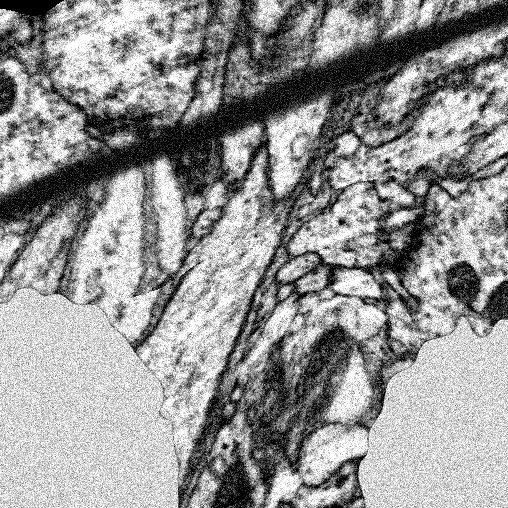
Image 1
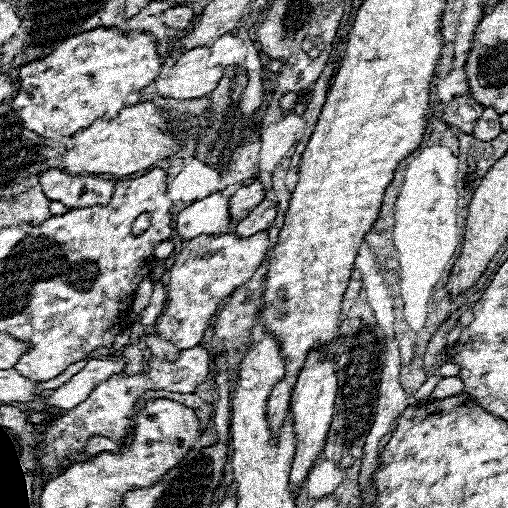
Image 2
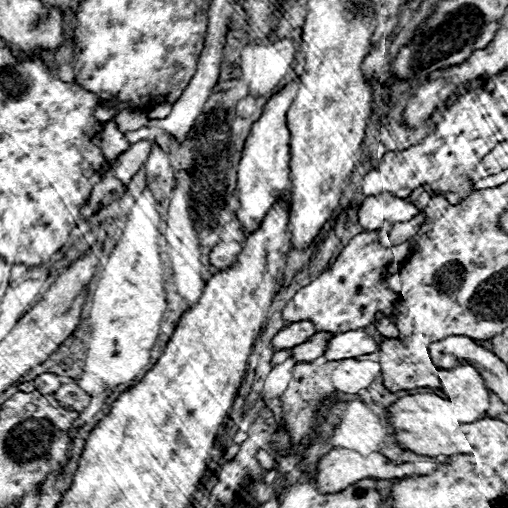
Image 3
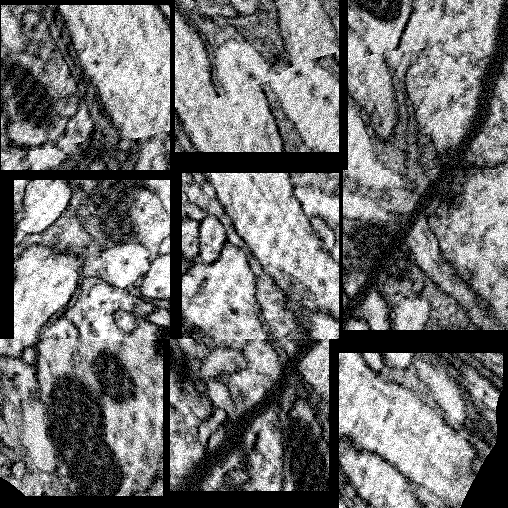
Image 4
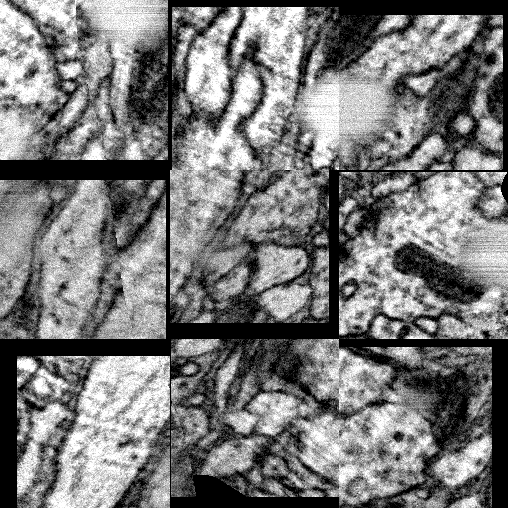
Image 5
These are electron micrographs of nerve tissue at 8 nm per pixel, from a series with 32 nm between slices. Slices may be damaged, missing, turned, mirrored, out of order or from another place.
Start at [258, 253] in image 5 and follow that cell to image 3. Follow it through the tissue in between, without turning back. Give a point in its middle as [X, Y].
[348, 344]

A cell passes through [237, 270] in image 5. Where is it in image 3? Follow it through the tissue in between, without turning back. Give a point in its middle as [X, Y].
[314, 349]

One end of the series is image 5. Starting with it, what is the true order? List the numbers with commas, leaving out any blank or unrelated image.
5, 2, 4, 1, 3

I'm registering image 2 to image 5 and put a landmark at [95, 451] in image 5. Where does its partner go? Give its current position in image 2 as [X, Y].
[400, 52]

